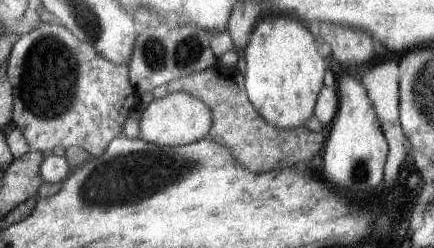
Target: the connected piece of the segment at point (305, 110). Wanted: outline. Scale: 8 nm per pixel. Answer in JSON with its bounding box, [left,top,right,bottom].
[241,16,326,128]

